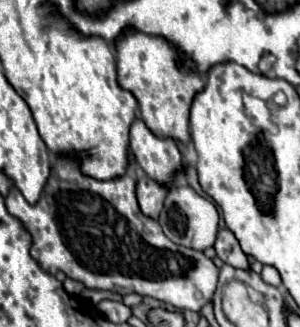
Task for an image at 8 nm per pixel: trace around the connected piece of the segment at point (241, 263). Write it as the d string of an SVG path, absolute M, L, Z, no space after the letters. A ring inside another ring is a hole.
M220 229L218 231L218 237L216 237L216 243L214 243L214 249L216 249L216 255L232 265L232 267L238 267L238 269L248 269L248 259L244 255L244 251L240 249L240 243L238 239L234 237L234 233L230 229Z

